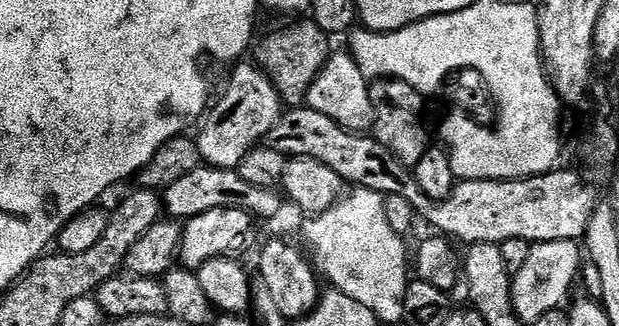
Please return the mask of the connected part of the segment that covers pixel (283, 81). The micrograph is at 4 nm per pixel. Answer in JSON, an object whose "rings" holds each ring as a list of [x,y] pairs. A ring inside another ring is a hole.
{"rings":[[[312,18],[297,20],[300,21],[266,37],[257,48],[254,57],[258,66],[276,86],[283,103],[290,108],[301,107],[305,103],[312,82],[319,76],[328,57],[332,55],[329,33]]]}

